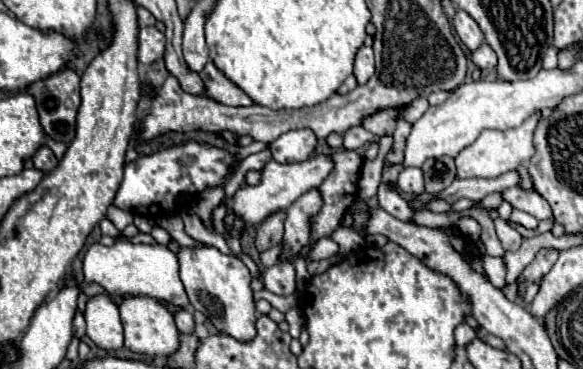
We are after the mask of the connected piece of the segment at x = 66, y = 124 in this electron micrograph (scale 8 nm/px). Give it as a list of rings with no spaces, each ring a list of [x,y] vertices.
[[[64,69],[64,71],[50,75],[48,79],[42,79],[42,81],[36,81],[34,85],[30,85],[30,93],[36,99],[40,125],[44,129],[44,133],[64,145],[70,145],[72,139],[76,137],[76,113],[80,107],[80,85],[78,83],[80,83],[80,77],[74,71]]]

